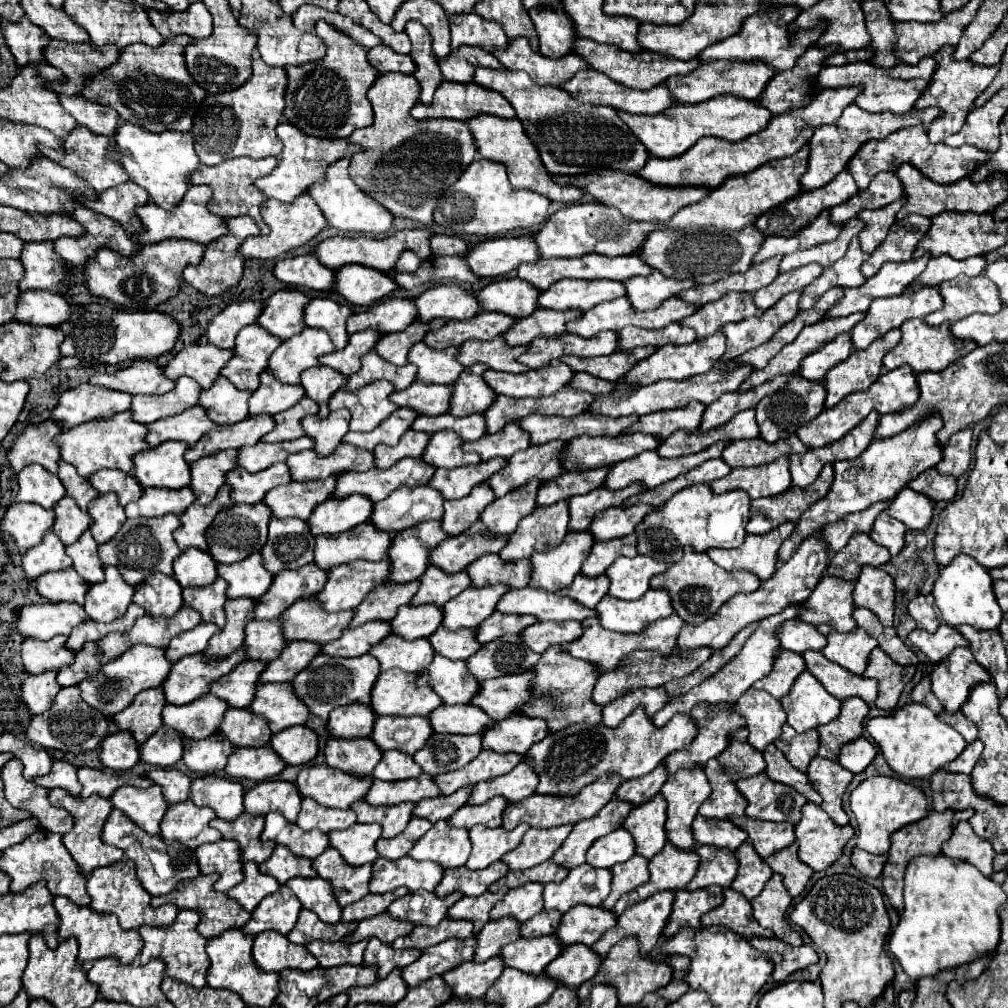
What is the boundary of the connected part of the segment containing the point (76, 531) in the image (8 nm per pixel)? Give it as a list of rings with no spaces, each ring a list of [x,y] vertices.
[[[70,497],[60,499],[60,503],[56,503],[54,507],[54,527],[52,533],[64,543],[70,545],[74,543],[82,531],[88,529],[88,525],[92,523],[92,517],[88,513],[84,513]]]

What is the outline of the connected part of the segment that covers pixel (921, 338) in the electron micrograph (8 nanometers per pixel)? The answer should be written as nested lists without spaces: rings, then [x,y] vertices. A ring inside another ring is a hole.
[[[908,319],[900,327],[902,339],[900,343],[888,351],[888,355],[882,359],[886,369],[896,369],[900,365],[910,365],[914,373],[924,371],[942,371],[948,365],[952,365],[956,359],[968,355],[972,349],[976,349],[976,343],[972,341],[958,341],[950,335],[950,323],[944,323],[942,327],[930,327],[924,319]]]

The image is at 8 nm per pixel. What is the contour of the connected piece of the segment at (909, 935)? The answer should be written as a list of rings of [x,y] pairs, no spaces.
[[[918,855],[906,867],[904,911],[888,941],[888,949],[914,981],[948,967],[958,967],[994,951],[1000,941],[998,913],[1004,903],[1002,887],[962,859]]]

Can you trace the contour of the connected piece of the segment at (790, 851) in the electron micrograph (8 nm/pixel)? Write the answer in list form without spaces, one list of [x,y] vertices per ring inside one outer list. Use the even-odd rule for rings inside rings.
[[[792,843],[776,853],[772,853],[770,857],[764,859],[768,863],[768,867],[774,871],[774,873],[780,873],[784,877],[784,885],[788,889],[788,893],[792,897],[798,897],[808,879],[812,877],[812,869],[808,865],[804,865],[800,859],[798,859],[798,845]]]

